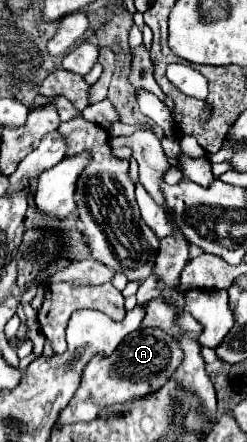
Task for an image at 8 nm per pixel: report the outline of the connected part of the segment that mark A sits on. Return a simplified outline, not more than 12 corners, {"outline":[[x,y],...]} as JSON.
{"outline":[[159,328],[87,364],[57,424],[159,390],[183,360]]}

